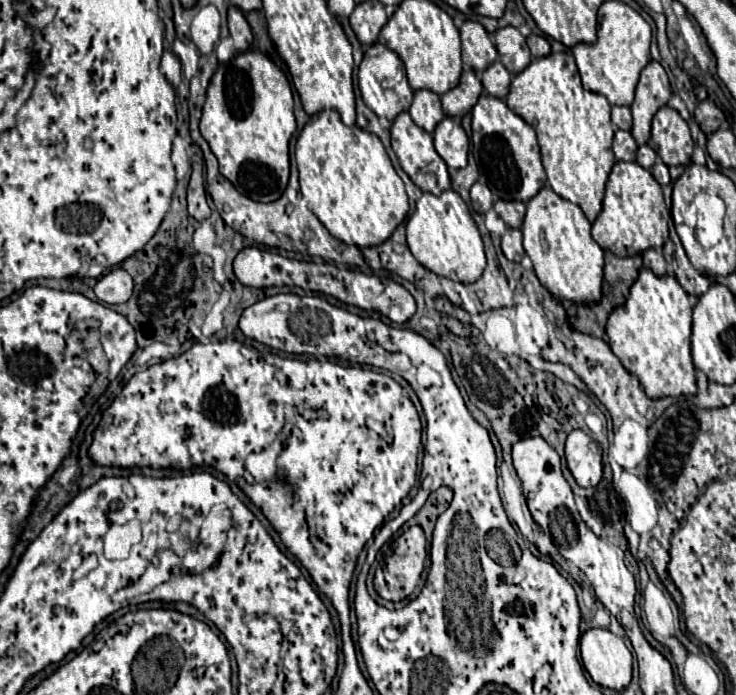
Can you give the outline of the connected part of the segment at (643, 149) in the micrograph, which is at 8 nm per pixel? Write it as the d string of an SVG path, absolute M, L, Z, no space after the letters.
M641 145L641 147L639 147L639 151L637 151L637 163L639 163L641 167L651 169L653 163L655 163L655 159L657 159L657 155L655 155L655 151L653 151L649 145Z

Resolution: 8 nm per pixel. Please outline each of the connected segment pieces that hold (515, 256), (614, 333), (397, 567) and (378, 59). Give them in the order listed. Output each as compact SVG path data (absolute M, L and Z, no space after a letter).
M507 229L507 233L503 235L503 239L501 239L501 249L503 249L503 253L505 253L505 257L507 257L509 261L519 263L519 261L523 259L525 251L523 251L521 239L523 239L523 237L521 237L521 231L519 231L519 229Z
M641 269L625 305L609 315L607 335L613 353L629 373L637 375L649 399L697 395L691 359L691 303L675 277L657 277Z
M413 525L393 541L391 555L375 575L375 591L387 601L403 601L415 591L425 559L425 533L419 525Z
M383 43L367 47L363 63L359 65L361 97L377 117L385 117L387 121L393 121L399 113L407 111L413 101L413 89L407 81L399 81L393 89L381 87L381 81L393 75L393 65L395 53Z

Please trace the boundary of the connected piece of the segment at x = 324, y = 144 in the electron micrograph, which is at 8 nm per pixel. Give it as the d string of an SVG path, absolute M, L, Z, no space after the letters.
M335 109L321 111L315 121L309 121L305 125L295 145L295 159L299 169L301 193L307 199L309 209L327 227L327 231L345 245L373 247L385 243L393 235L393 231L405 221L409 211L409 199L401 177L395 173L389 155L385 153L383 143L377 135L367 133L357 125L343 125Z

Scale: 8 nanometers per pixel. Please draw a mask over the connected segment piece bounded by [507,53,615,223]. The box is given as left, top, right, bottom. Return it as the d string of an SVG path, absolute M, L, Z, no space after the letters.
M551 53L547 57L533 59L531 65L513 77L511 89L507 95L507 105L513 113L517 113L525 123L529 123L539 139L541 155L543 155L543 167L547 171L547 181L551 189L581 207L585 217L593 223L603 207L603 195L605 195L605 183L607 177L615 165L615 157L611 151L613 143L613 123L611 123L611 105L609 101L593 91L585 91L581 85L581 77L575 65L573 55L569 53Z

